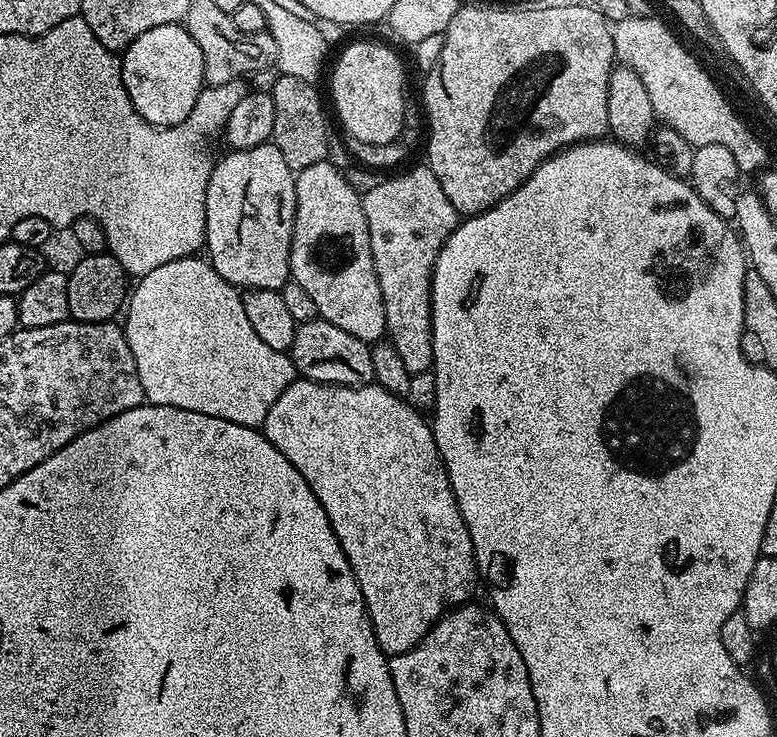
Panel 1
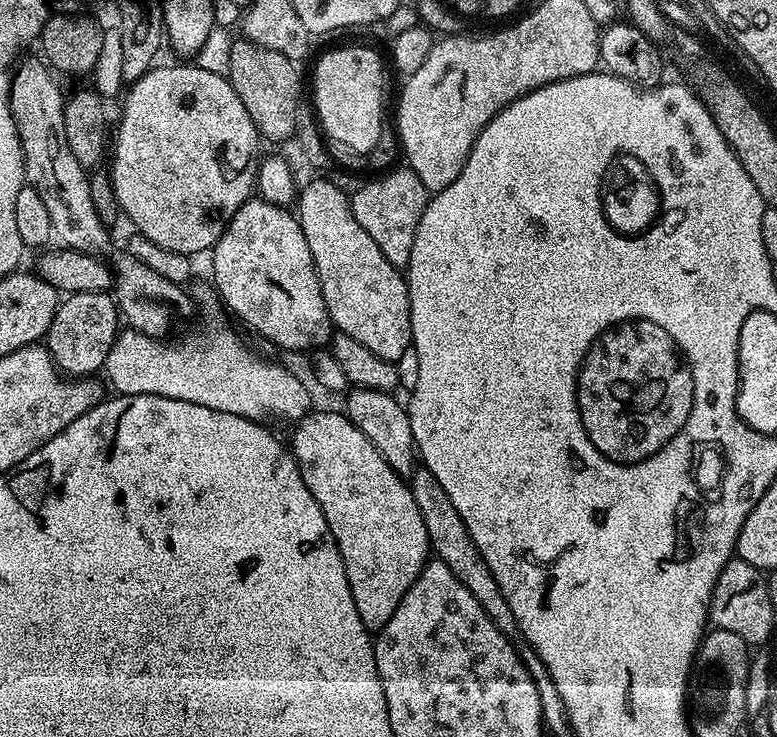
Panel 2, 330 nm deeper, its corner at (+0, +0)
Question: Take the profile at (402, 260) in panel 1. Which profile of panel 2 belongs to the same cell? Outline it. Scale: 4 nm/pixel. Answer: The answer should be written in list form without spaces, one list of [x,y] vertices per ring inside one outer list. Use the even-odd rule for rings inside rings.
[[[396,166],[377,176],[380,177],[377,180],[369,179],[362,190],[350,197],[352,213],[354,218],[358,218],[358,226],[362,226],[362,230],[374,238],[378,250],[386,254],[386,262],[404,270],[410,262],[410,250],[414,250],[414,234],[418,230],[418,222],[422,222],[430,193],[426,186],[422,186],[418,174],[414,174],[407,166]]]

